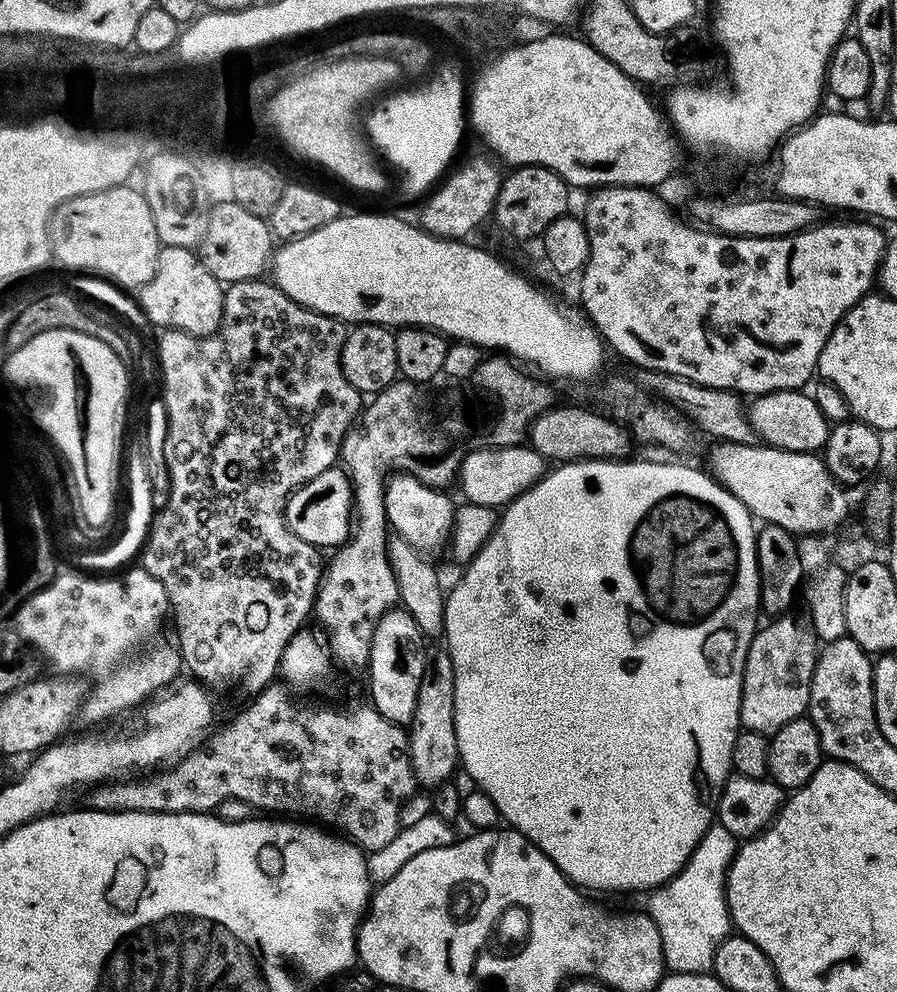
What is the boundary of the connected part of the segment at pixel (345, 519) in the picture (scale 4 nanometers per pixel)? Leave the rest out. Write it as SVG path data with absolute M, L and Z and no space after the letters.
M334 466L297 488L288 498L284 517L288 519L290 530L298 534L302 542L310 542L321 550L335 550L345 544L354 527L352 481L347 471L343 467Z

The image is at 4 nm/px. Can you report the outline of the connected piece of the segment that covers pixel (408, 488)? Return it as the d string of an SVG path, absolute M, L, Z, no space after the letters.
M403 472L391 475L385 485L384 509L389 527L395 535L404 538L414 550L427 558L434 558L451 539L456 506L446 495L445 491L429 487Z

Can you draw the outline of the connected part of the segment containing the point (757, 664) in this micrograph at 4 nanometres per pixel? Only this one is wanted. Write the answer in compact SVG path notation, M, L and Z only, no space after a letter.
M781 614L769 619L769 624L765 628L763 625L752 637L744 663L740 722L747 731L760 732L766 737L782 730L786 722L805 715L810 702L818 641L811 627L792 615Z

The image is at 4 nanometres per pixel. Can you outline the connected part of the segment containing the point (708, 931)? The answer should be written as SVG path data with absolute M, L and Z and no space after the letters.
M713 823L702 842L690 854L686 866L673 880L647 897L647 915L658 926L662 938L664 963L669 973L703 972L712 967L720 943L733 931L728 912L728 868L736 856L738 840L722 823Z

